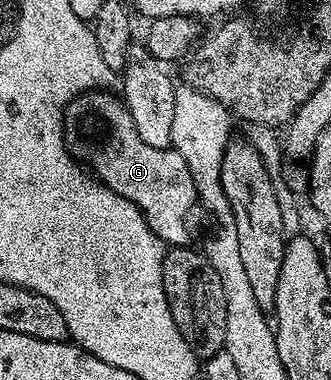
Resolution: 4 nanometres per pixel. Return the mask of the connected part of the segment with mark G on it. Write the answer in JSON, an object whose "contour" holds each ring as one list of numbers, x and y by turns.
{"contour":[[99,88,70,103,64,111,66,145,83,167,89,168,95,179,112,192,132,200,142,210,148,228,160,236,167,247,181,246,186,239,186,217,198,202,198,189,184,164,184,156,173,148,161,150,144,144,132,124,121,97,114,98]]}

